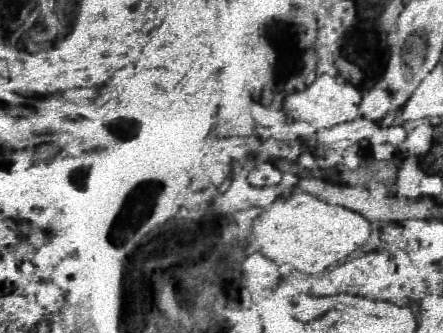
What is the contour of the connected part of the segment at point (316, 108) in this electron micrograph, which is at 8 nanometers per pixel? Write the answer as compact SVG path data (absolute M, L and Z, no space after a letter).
M320 74L306 90L298 90L298 92L290 94L284 100L284 104L288 106L288 110L292 112L294 118L306 120L312 126L316 126L318 130L324 130L324 128L330 128L330 126L336 126L342 122L356 120L360 116L360 100L362 100L362 92L356 90L352 84L340 84L330 74Z

